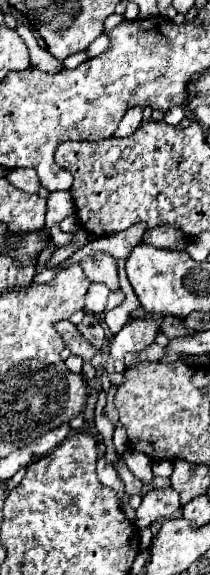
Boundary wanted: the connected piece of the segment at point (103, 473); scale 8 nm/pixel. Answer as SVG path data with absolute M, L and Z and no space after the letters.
M100 458L98 460L98 478L100 478L102 484L112 486L118 492L118 496L122 498L122 494L124 494L124 482L120 480L118 472L114 470L114 466L106 458Z

